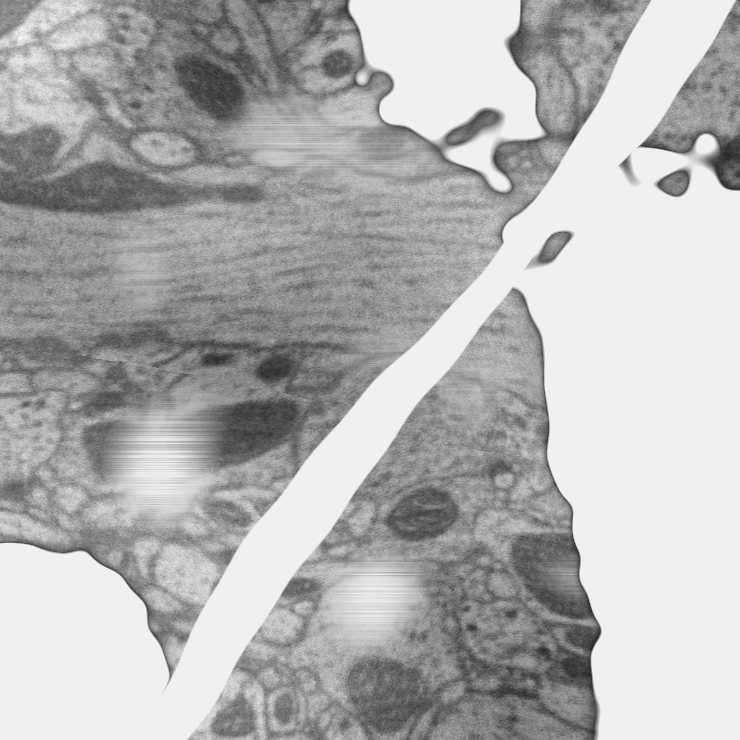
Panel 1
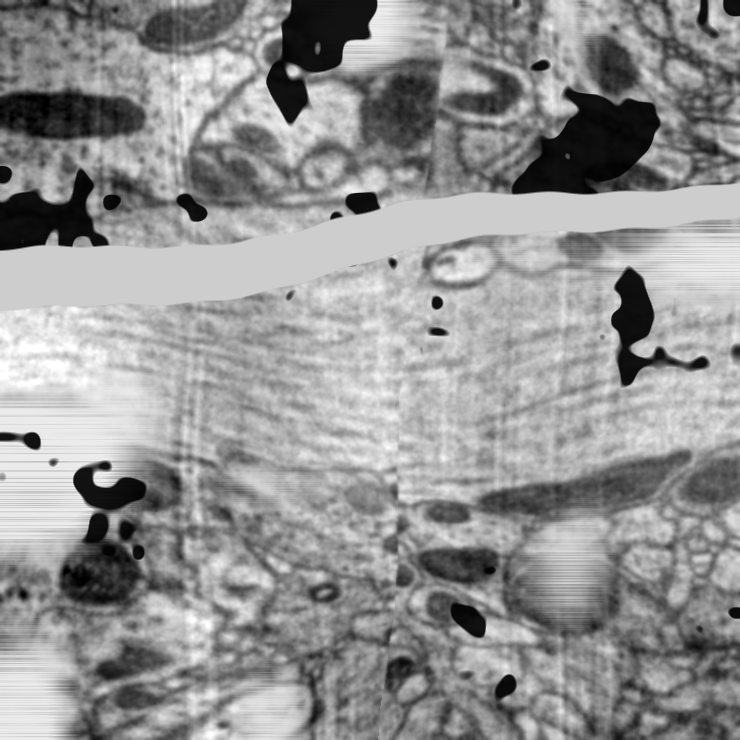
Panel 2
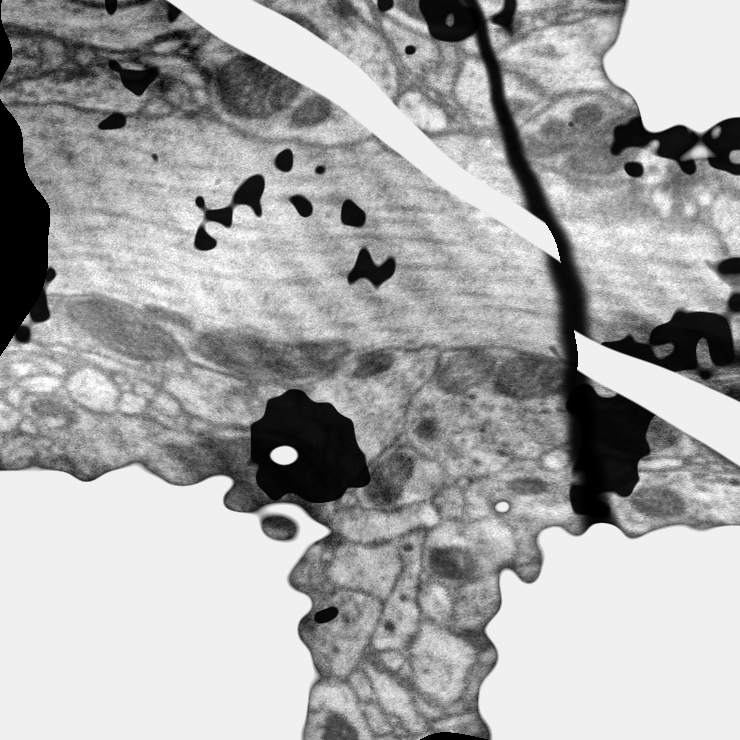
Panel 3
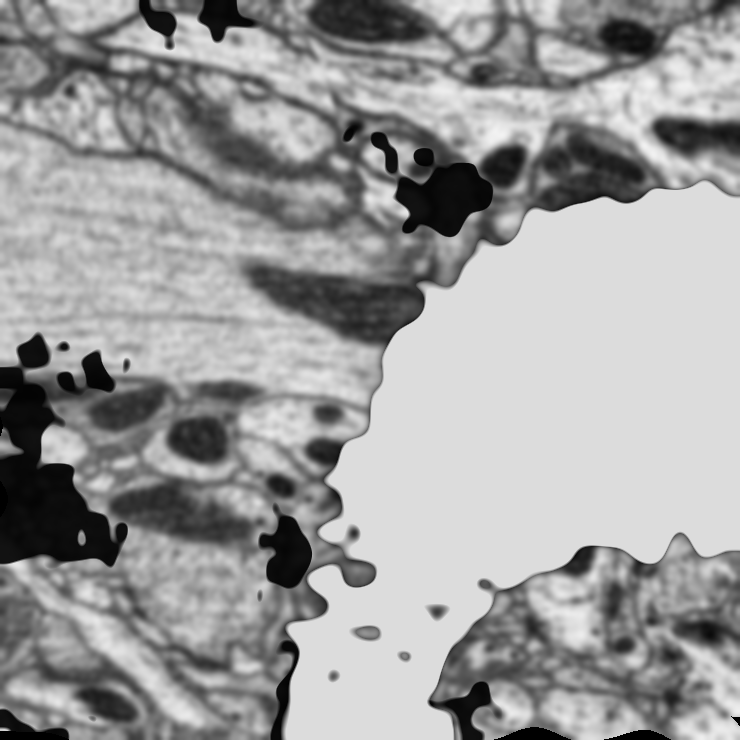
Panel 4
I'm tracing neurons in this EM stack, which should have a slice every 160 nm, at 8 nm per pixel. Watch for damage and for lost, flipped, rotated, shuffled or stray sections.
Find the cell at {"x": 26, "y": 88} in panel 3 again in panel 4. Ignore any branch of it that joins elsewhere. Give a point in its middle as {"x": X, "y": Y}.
{"x": 84, "y": 108}

